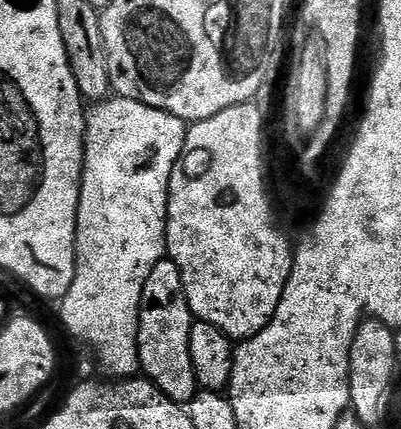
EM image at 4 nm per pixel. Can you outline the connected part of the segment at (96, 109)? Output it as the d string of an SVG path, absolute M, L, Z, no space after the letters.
M111 96L104 102L93 103L86 112L86 147L84 148L84 172L82 173L82 191L80 192L80 208L78 209L78 227L76 228L76 244L74 245L74 279L72 288L60 299L62 306L62 322L82 342L87 342L96 355L99 367L107 370L114 380L133 378L139 373L138 364L138 313L140 300L144 292L144 280L148 280L148 272L156 268L160 259L167 257L166 252L166 209L170 199L170 181L174 166L180 160L184 140L186 139L187 123L180 121L163 110L152 108L148 104L140 104L136 100L128 100Z

